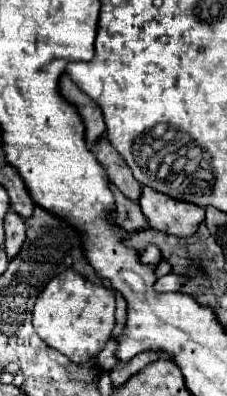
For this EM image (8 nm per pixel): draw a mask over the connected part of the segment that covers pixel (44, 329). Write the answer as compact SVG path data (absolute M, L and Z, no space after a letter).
M62 272L54 280L50 280L48 286L40 292L32 311L32 324L35 332L48 346L56 348L72 362L82 364L94 358L110 338L110 332L114 328L114 294L108 288L82 278L78 272Z

